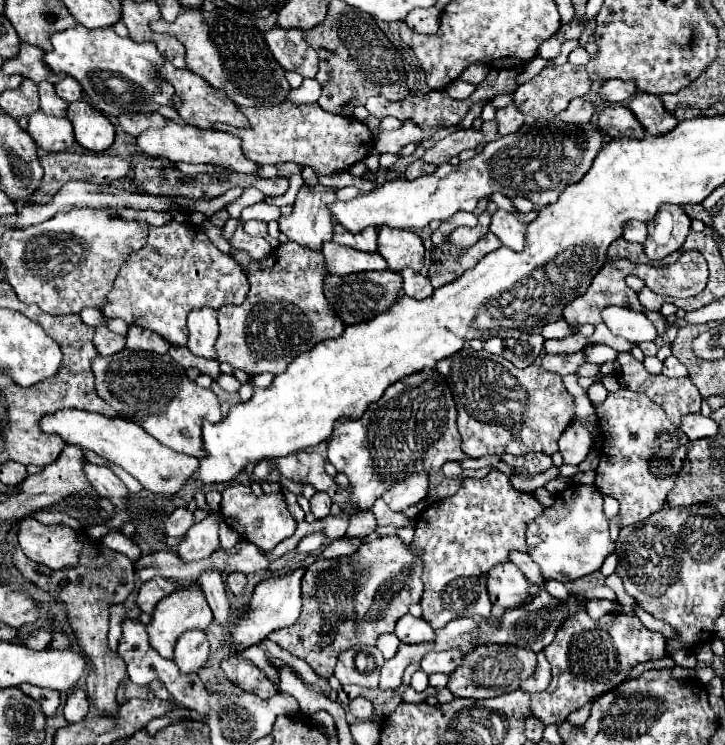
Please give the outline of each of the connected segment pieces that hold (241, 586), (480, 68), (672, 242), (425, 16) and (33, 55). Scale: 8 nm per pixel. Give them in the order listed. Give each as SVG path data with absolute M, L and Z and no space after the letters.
M230 573L230 575L228 575L228 587L230 587L230 591L232 591L236 597L244 595L244 593L246 593L246 587L248 587L246 575L244 575L244 573Z
M472 63L468 69L464 69L464 71L460 73L460 77L458 77L458 79L478 85L478 83L482 83L482 81L484 81L484 77L486 77L486 73L488 73L488 71L490 71L490 67L488 67L488 65L484 65L484 63Z
M662 205L656 217L648 223L646 255L656 261L678 251L690 231L690 217L680 205Z
M436 7L414 9L404 21L418 35L434 35L440 27L440 11Z
M22 41L18 55L12 57L12 59L6 59L2 71L4 71L6 75L18 73L18 75L22 75L22 77L26 77L26 79L32 79L34 83L38 83L38 81L50 81L50 83L62 81L62 77L66 77L66 75L50 71L50 69L44 65L42 57L44 57L44 51L42 51L42 49L38 49L38 47L30 45L30 43L24 43L24 41Z

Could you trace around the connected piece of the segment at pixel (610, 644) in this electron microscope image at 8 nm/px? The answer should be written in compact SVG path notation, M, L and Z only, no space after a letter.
M578 611L562 623L558 637L544 649L544 653L552 665L552 683L546 691L534 695L532 713L542 719L544 725L560 725L586 701L616 689L634 665L666 657L666 639L656 631L646 629L638 617L626 613L608 615L596 621L586 611Z

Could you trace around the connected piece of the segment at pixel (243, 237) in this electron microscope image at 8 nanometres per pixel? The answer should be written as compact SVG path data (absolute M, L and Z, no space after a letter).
M242 227L236 229L236 233L234 233L234 237L231 238L230 243L235 249L245 250L253 259L263 259L272 250L266 239L262 239L262 237L250 237L250 235L244 233Z

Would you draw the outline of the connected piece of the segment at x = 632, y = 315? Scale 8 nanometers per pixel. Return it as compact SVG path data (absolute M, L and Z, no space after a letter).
M606 307L602 311L602 319L614 335L624 337L630 343L654 341L658 337L658 329L650 319L646 319L642 313L628 311L624 307Z

